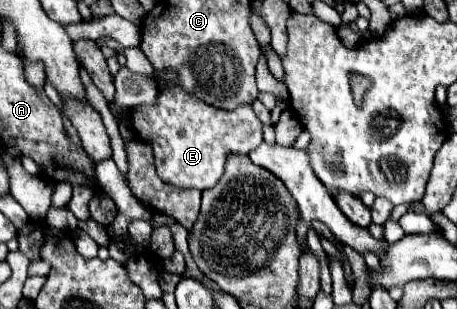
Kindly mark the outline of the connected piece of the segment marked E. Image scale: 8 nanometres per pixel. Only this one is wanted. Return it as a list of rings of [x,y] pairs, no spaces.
[[[168,84],[154,104],[140,104],[130,110],[130,116],[138,138],[154,150],[158,176],[176,188],[214,188],[230,154],[248,154],[262,142],[262,122],[250,104],[234,110],[214,108],[178,84]]]

